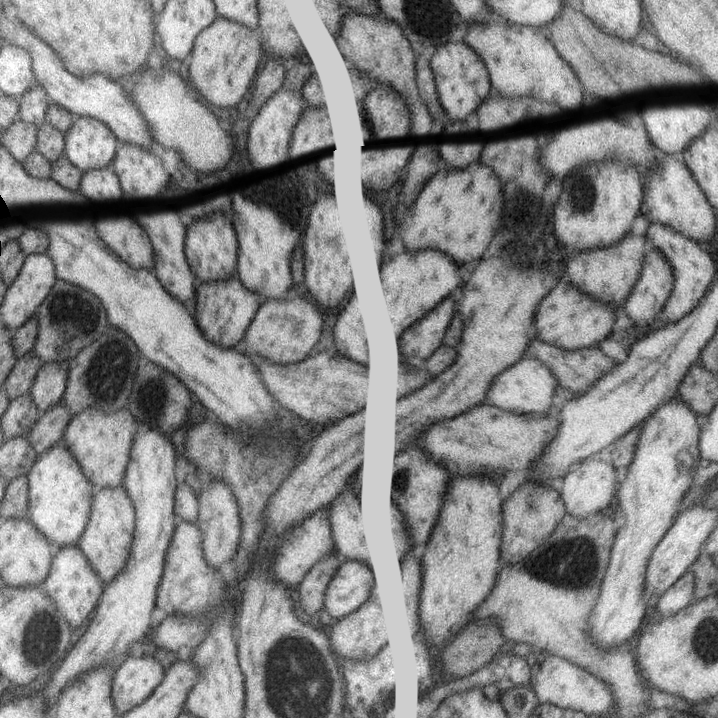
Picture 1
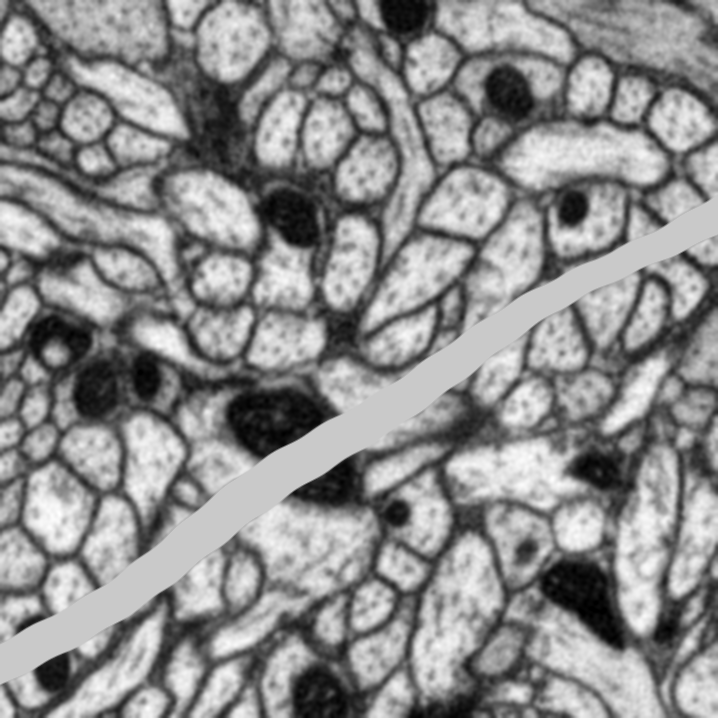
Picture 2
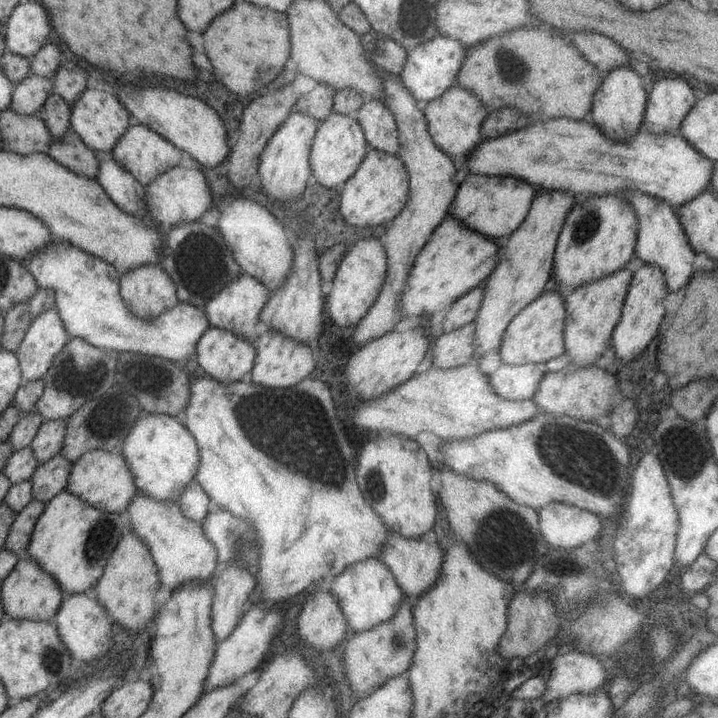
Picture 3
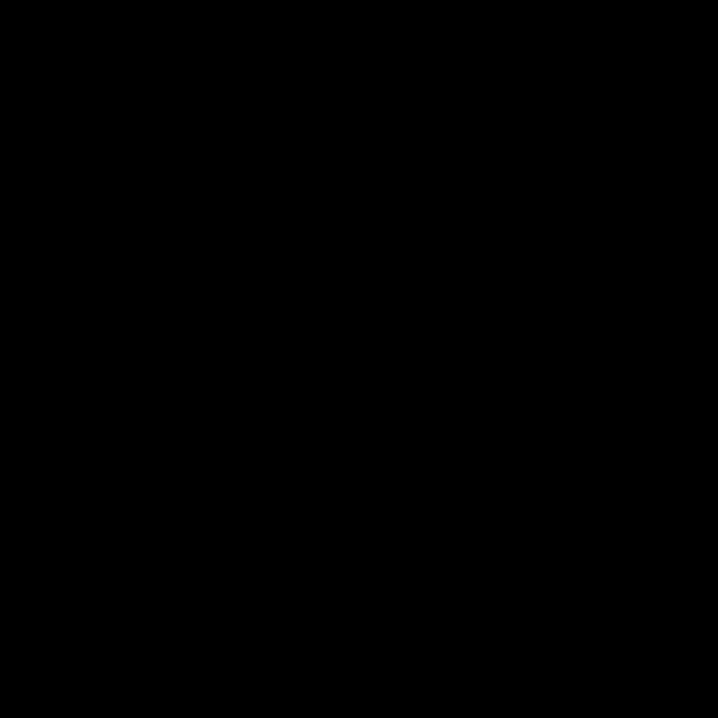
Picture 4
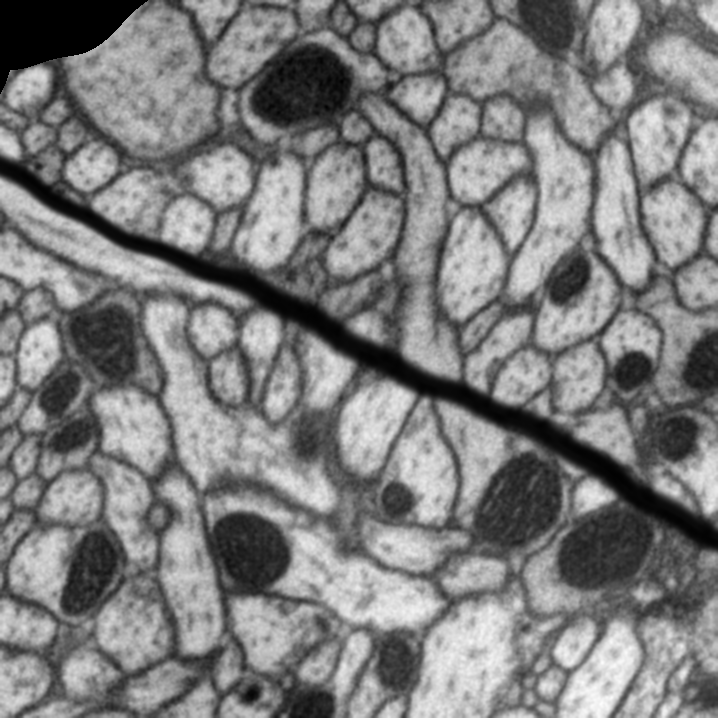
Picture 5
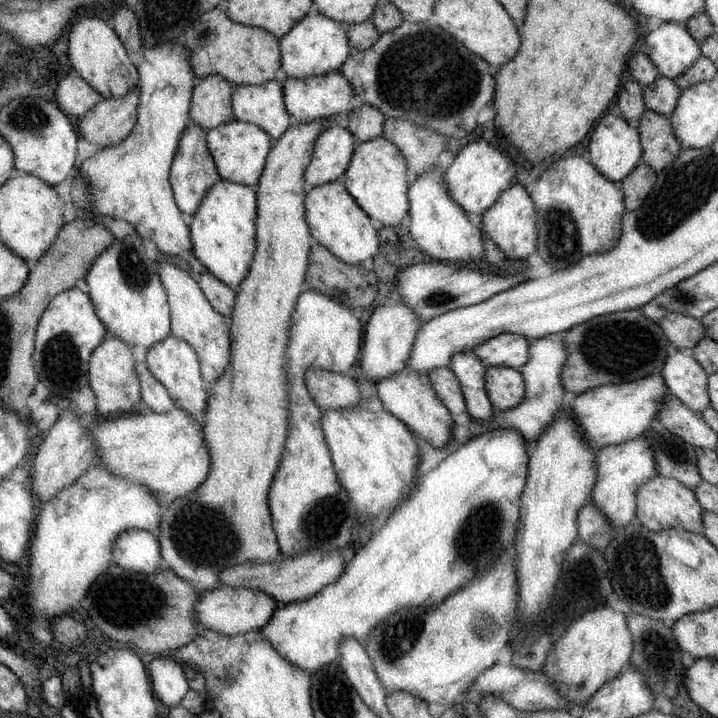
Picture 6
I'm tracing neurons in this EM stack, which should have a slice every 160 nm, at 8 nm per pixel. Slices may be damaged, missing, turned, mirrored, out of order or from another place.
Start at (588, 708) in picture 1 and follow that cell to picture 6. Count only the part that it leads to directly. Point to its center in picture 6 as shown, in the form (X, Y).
(166, 678)

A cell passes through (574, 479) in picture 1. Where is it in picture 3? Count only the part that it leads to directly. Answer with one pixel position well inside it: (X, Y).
(564, 527)

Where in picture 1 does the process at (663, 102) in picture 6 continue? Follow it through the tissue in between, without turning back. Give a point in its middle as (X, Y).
(23, 138)

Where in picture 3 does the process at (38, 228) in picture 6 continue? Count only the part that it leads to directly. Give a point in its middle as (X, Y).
(568, 155)

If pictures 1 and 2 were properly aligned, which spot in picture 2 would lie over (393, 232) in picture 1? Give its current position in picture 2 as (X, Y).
(388, 227)

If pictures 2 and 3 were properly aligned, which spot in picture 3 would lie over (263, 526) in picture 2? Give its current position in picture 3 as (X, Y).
(254, 500)

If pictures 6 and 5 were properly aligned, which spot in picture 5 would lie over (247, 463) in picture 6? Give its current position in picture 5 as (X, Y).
(479, 426)

